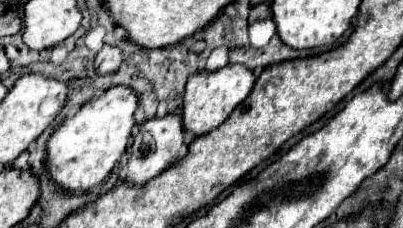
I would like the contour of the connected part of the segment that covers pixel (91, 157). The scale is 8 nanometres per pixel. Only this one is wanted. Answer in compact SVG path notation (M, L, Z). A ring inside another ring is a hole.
M114 86L100 98L86 102L72 118L66 118L46 142L46 168L50 180L62 192L88 192L102 184L126 150L136 108L138 96L130 88Z

